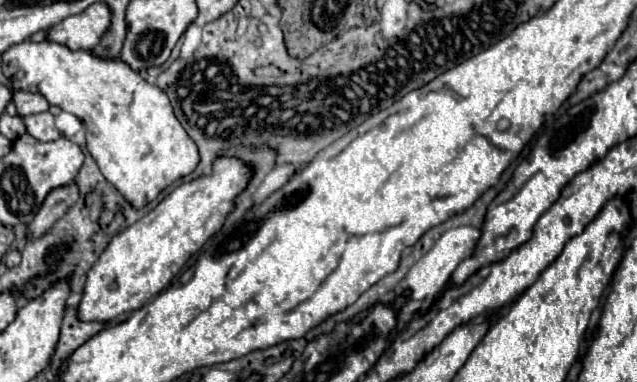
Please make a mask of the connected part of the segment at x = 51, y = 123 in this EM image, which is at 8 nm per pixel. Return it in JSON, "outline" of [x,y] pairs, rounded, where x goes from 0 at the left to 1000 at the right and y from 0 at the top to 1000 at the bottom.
{"outline":[[[77,293],[39,304],[36,319],[39,319],[39,335],[42,335],[42,351],[49,351],[61,372],[89,366],[96,356],[93,340],[86,335],[86,309]]]}

